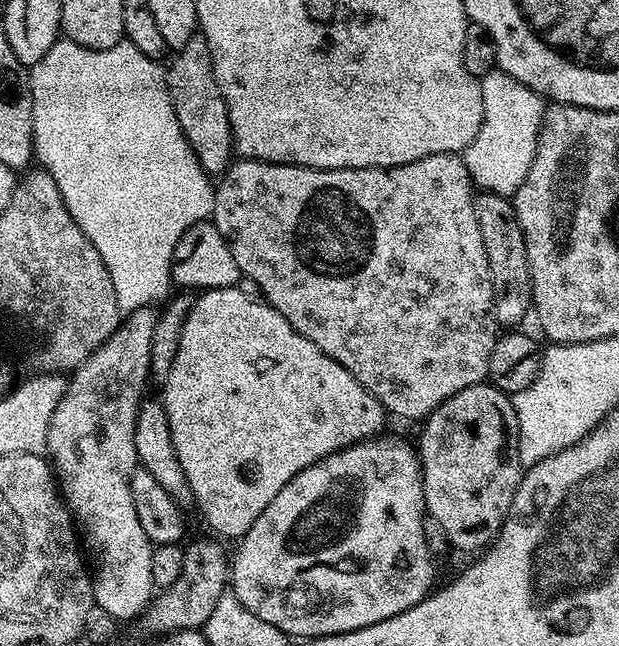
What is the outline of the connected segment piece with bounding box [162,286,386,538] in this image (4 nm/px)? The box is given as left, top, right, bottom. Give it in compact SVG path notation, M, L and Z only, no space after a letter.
M243 287L235 288L210 288L201 291L195 297L190 314L186 318L186 326L182 326L182 343L178 346L178 355L170 366L170 374L162 386L162 403L166 410L166 418L170 422L170 438L174 438L174 450L178 454L178 462L182 462L182 470L186 470L186 482L190 482L194 508L204 515L204 520L213 528L215 535L220 538L224 536L236 536L242 538L258 522L258 514L278 498L278 490L294 478L302 470L306 470L312 464L316 464L322 458L326 458L335 452L359 444L362 440L371 440L383 433L384 419L386 413L364 387L358 383L345 368L338 366L334 358L330 358L314 342L302 338L278 310L274 310L263 299L255 295L247 296Z

